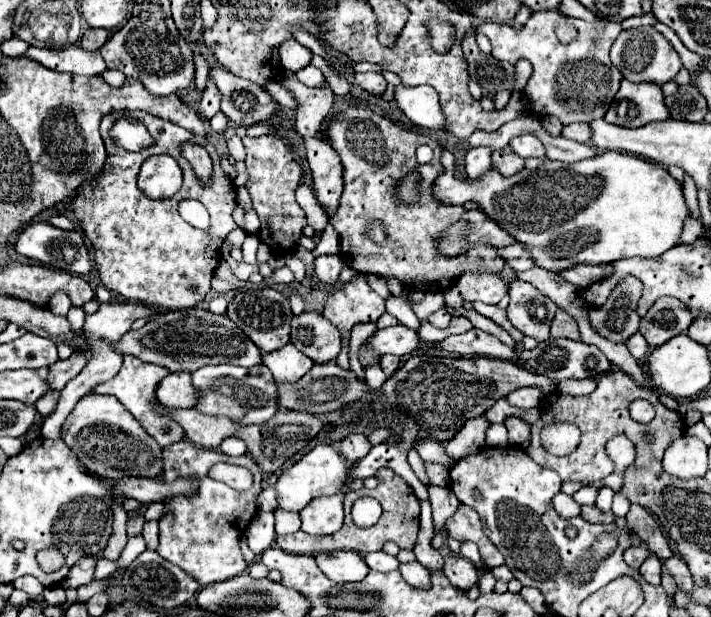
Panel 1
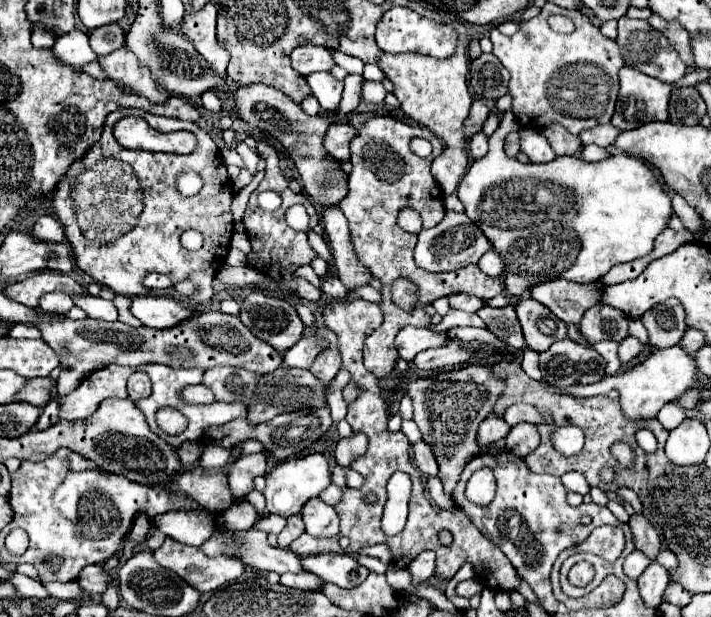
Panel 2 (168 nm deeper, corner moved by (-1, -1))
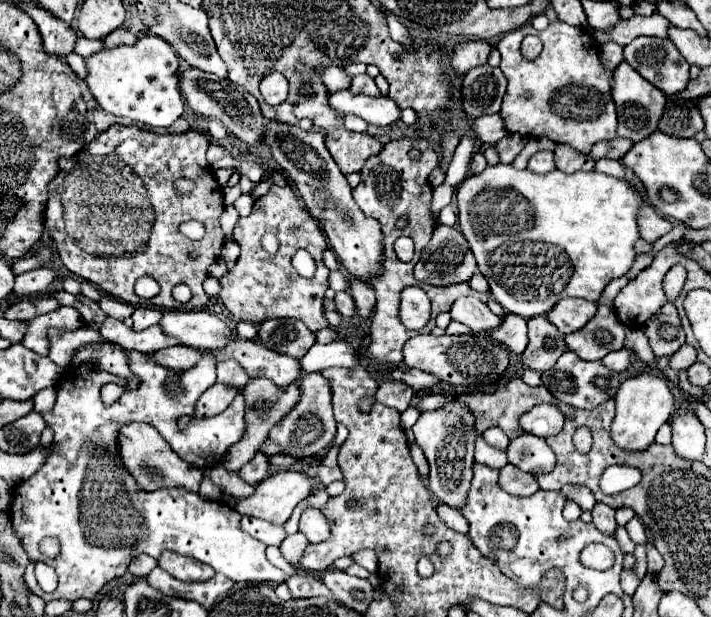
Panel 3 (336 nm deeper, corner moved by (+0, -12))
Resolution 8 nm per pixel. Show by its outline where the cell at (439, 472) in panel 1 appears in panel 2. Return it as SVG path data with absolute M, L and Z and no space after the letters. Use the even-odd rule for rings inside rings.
M417 441L413 445L413 459L415 459L415 465L419 467L419 471L423 475L435 477L439 473L437 461L435 461L435 457L433 457L433 453L431 453L431 449L429 449L429 445L425 441Z

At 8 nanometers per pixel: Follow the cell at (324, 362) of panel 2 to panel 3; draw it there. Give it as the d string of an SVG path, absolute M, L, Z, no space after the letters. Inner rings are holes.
M306 374L300 382L300 388L302 388L302 400L284 420L280 420L270 430L270 440L274 444L280 444L282 454L290 454L296 460L318 454L320 450L328 448L336 436L336 420L334 420L332 402L330 402L332 390L330 390L328 380L324 380L322 374Z

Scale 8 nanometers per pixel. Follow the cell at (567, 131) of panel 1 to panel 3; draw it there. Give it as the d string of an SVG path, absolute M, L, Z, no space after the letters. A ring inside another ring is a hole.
M624 138L604 140L604 142L600 142L600 144L594 144L594 146L592 146L590 156L592 156L594 160L598 160L598 158L614 158L614 160L620 160L620 158L630 150L630 146L632 146L632 144L634 144L634 142L624 140Z

